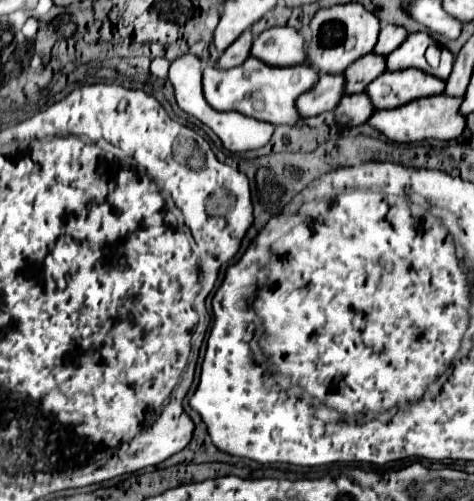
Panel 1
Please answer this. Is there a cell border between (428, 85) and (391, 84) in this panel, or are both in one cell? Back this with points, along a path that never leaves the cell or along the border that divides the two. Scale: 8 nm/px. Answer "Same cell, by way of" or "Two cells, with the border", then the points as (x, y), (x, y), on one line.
Same cell, by way of (409, 83)

